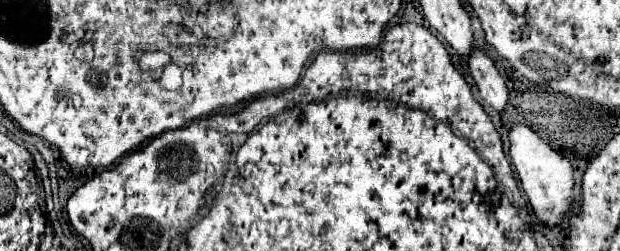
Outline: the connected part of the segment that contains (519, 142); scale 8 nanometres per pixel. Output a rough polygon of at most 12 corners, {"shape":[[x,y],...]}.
{"shape":[[529,126],[509,154],[543,224],[573,211],[573,168]]}

